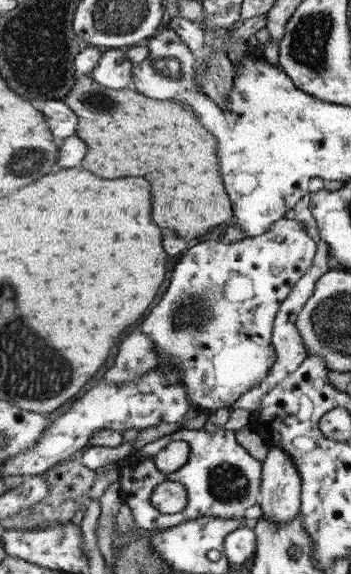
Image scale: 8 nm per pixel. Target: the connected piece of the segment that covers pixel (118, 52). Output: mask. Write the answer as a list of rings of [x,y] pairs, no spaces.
[[[108,49],[90,76],[104,87],[124,90],[134,86],[135,66],[127,57],[127,49]]]

